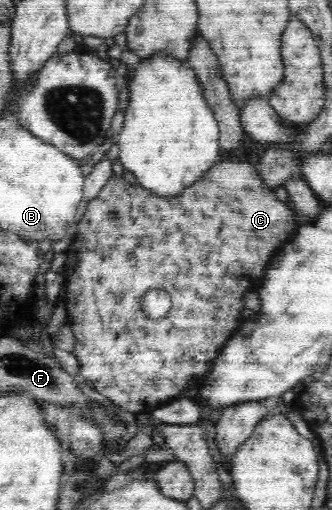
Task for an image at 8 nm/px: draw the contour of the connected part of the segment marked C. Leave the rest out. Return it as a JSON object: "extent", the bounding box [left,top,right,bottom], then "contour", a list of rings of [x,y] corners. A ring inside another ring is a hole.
{"extent":[63,158,297,415],"contour":[[[223,158],[215,163],[213,167],[209,167],[209,171],[205,171],[201,175],[201,179],[197,179],[193,185],[185,187],[181,191],[181,195],[177,195],[177,197],[157,197],[153,191],[141,187],[138,183],[129,184],[121,175],[114,174],[103,185],[99,195],[95,199],[88,201],[86,211],[81,219],[81,223],[79,223],[79,231],[71,239],[71,243],[73,243],[71,249],[73,251],[71,249],[66,251],[69,263],[73,267],[79,267],[79,269],[63,269],[63,273],[65,273],[65,296],[63,301],[67,306],[67,323],[73,329],[75,339],[79,341],[75,345],[75,357],[79,359],[79,373],[85,377],[87,383],[91,383],[90,386],[95,391],[107,397],[119,409],[130,411],[135,415],[151,413],[155,408],[159,407],[161,401],[171,399],[171,397],[175,399],[177,395],[183,395],[187,387],[199,387],[203,377],[205,377],[205,373],[208,374],[210,372],[213,362],[217,359],[217,355],[225,347],[225,342],[232,337],[233,332],[244,321],[242,317],[242,311],[245,309],[244,292],[258,292],[261,283],[263,283],[262,277],[268,269],[270,259],[295,231],[297,231],[297,225],[295,224],[293,212],[289,210],[285,202],[281,202],[275,196],[273,189],[269,189],[263,183],[259,172],[248,162],[232,161],[231,159]],[[83,251],[131,251],[131,253],[83,253]],[[149,289],[165,289],[171,295],[171,301],[173,301],[169,313],[163,319],[159,319],[159,321],[151,321],[149,317],[143,315],[143,309],[141,309],[141,299],[143,299],[143,295]]]}

